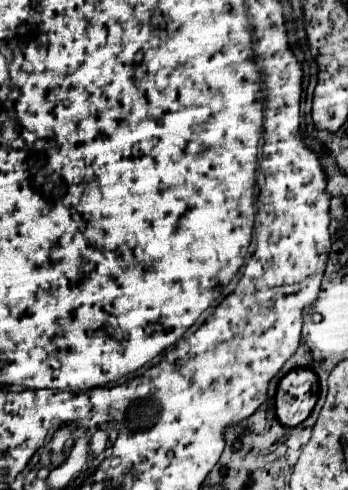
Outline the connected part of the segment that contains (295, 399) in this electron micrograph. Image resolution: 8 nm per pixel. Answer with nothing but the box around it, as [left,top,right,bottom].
[276,369,318,427]

